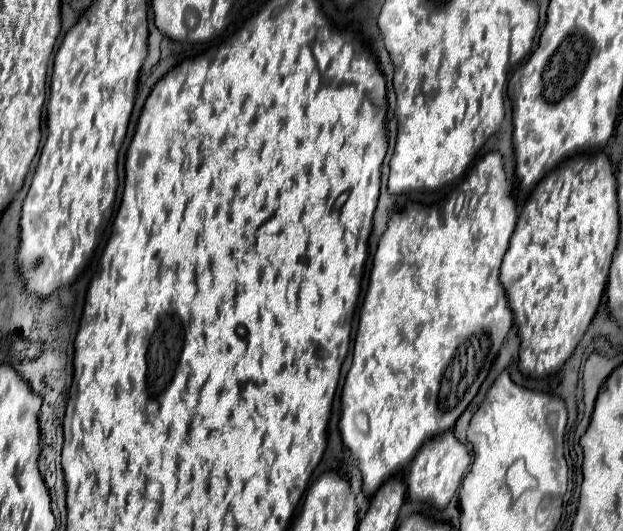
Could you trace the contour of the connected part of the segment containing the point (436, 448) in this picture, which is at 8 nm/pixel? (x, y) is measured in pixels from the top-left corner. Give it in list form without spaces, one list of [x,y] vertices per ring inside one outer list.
[[[446,431],[444,435],[428,439],[418,455],[414,457],[410,465],[410,475],[408,475],[408,497],[412,501],[430,501],[436,509],[444,509],[450,499],[454,497],[456,489],[460,487],[460,481],[464,477],[464,471],[470,463],[470,455],[466,447],[454,437],[452,431]]]

